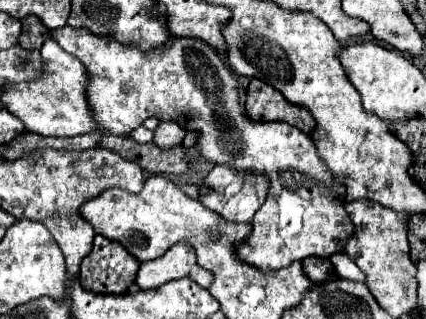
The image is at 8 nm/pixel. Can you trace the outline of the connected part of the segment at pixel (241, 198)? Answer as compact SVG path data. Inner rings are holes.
M214 167L208 177L204 179L204 183L200 185L200 197L198 201L212 209L214 213L222 215L226 221L234 221L234 223L250 223L254 213L258 211L258 207L264 203L266 199L266 185L268 179L262 175L250 175L250 173L242 173L242 171L234 171L228 167Z

